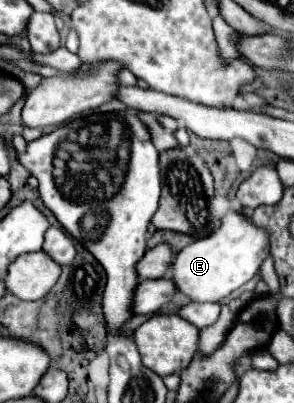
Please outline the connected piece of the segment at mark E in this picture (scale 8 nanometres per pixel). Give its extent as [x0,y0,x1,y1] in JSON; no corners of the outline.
[172,210,270,302]

